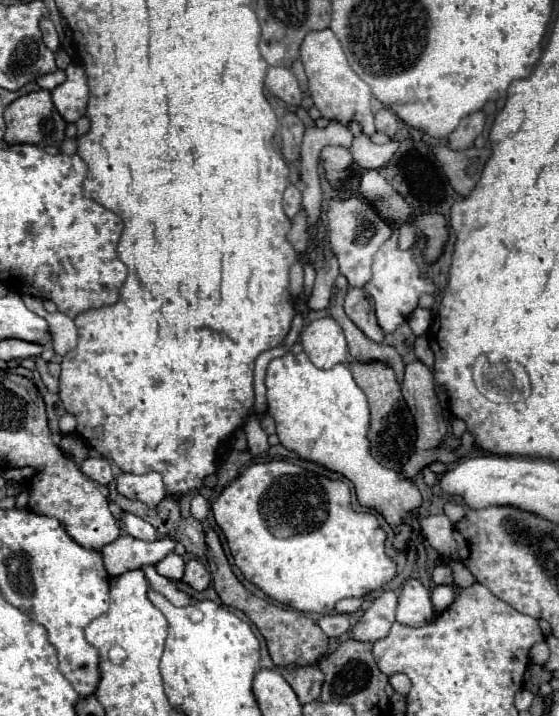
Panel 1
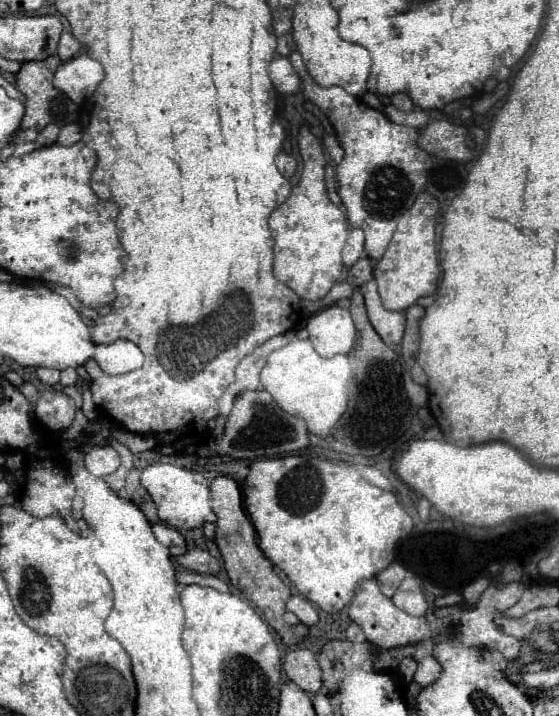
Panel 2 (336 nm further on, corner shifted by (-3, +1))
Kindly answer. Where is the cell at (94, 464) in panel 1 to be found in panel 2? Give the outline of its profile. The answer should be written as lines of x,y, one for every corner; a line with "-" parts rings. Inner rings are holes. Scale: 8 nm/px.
108,444
108,446
94,446
88,454
86,454
86,468
92,476
108,476
112,472
118,470
120,466
120,456
118,452

